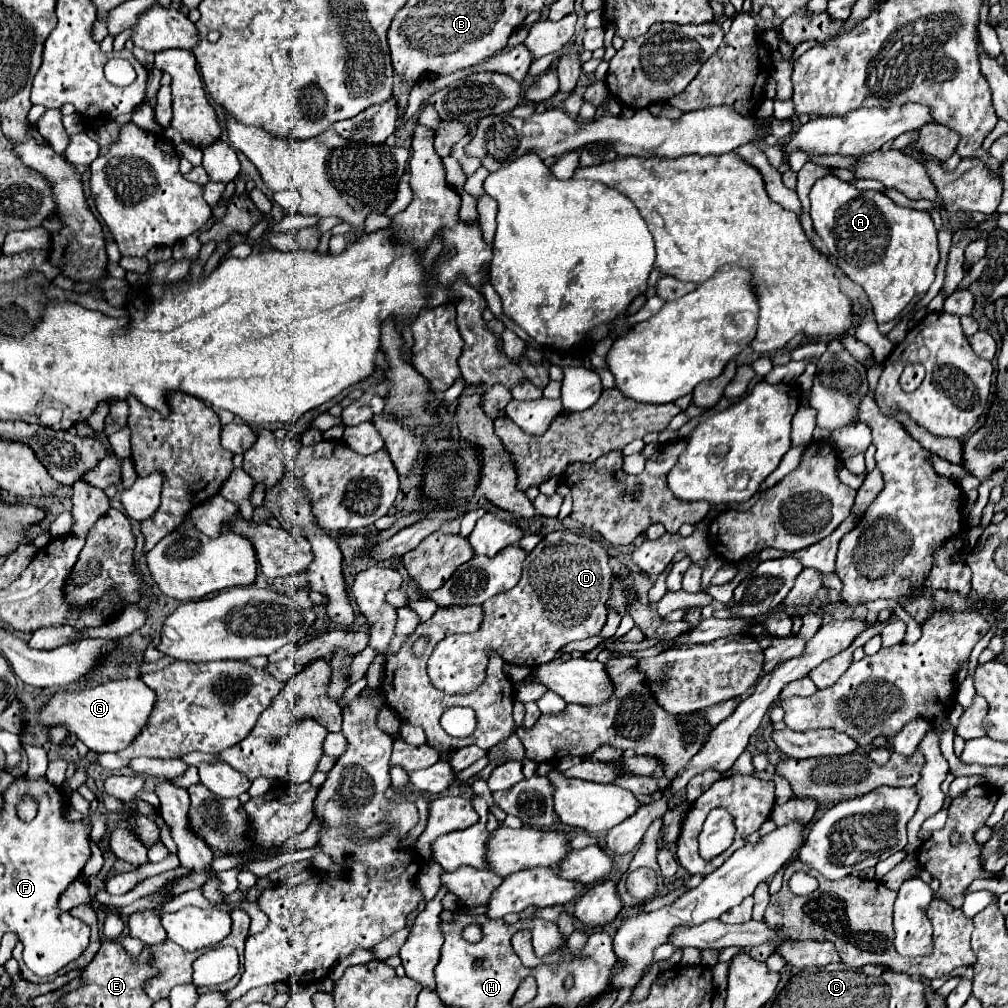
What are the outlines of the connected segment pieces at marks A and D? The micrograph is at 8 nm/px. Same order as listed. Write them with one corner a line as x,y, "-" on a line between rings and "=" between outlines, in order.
835,174
819,178
809,192
809,200
815,232
843,274
867,292
879,332
887,336
925,296
935,278
939,250
929,212
903,208
877,190
857,190
=
559,530
559,532
547,534
527,554
527,558
523,562
523,576
517,582
517,586
489,598
483,604
485,618
483,618
479,632
451,634
435,646
431,658
429,658
431,684
447,694
473,692
485,678
485,668
487,668
491,650
501,654
501,658
509,664
535,668
543,662
551,662
555,658
555,654
559,652
559,648
563,648
567,642
597,636
607,620
605,602
609,598
611,578
613,578
613,574
609,568
609,554
601,544
593,542
587,536
577,536
569,530

